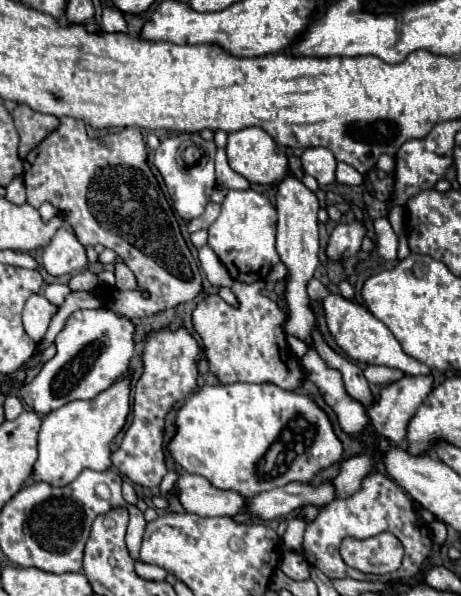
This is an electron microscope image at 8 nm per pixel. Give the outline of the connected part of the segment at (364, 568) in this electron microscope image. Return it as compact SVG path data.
M382 532L378 536L358 540L358 538L344 538L342 540L342 558L352 568L370 574L388 574L400 568L402 562L402 544L400 540L390 534Z

